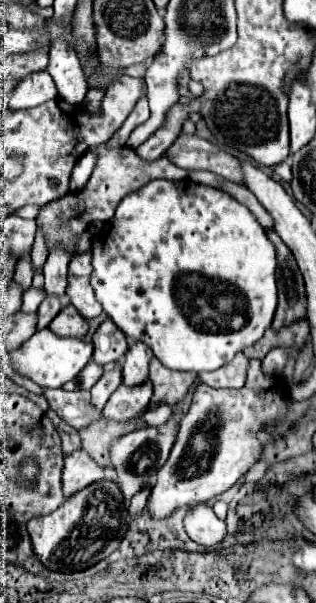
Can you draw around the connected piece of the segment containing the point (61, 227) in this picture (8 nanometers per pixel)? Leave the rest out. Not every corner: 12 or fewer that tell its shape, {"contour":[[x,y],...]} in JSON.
{"contour":[[106,150],[86,186],[42,206],[48,250],[74,256],[88,224],[108,222],[124,196],[156,178],[184,180],[166,156],[144,162]]}

